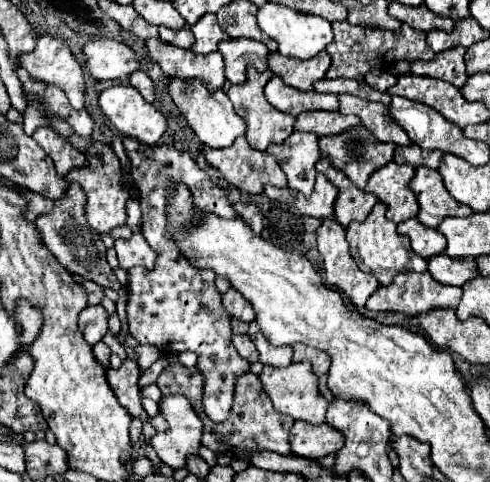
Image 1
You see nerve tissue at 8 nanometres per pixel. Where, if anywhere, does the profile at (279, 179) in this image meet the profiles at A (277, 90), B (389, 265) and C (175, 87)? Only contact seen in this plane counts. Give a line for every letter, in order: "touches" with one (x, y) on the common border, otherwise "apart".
A: apart
B: apart
C: touches (223, 147)

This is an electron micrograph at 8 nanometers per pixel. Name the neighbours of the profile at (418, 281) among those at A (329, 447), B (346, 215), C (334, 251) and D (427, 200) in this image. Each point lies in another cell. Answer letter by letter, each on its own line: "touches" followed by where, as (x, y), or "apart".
A: apart
B: apart
C: touches (370, 296)
D: apart

